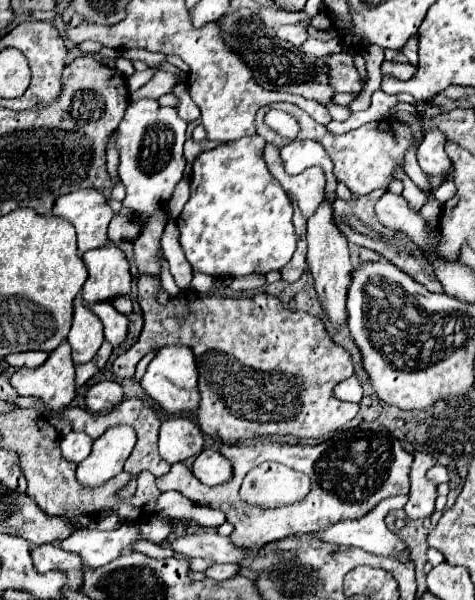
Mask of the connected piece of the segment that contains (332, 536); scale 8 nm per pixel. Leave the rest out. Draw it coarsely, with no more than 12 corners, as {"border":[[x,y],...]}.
{"border":[[408,494],[382,500],[358,520],[310,532],[316,540],[356,546],[408,562],[410,550],[384,522]]}

